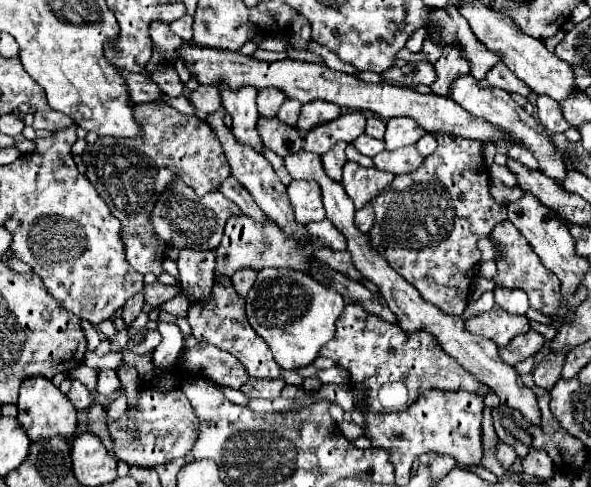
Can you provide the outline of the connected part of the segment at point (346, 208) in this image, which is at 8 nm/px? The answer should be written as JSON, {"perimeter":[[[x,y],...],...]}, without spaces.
{"perimeter":[[[300,151],[300,153],[294,153],[294,155],[288,155],[286,157],[286,169],[288,173],[292,175],[292,179],[306,179],[306,181],[316,181],[322,189],[322,197],[324,197],[324,209],[326,209],[326,217],[342,231],[342,235],[346,237],[347,249],[352,253],[352,259],[354,259],[354,265],[356,269],[366,277],[370,279],[372,283],[378,285],[384,301],[388,303],[390,311],[396,315],[398,319],[398,325],[402,331],[406,333],[418,333],[418,331],[426,331],[432,335],[434,343],[440,345],[440,349],[458,361],[458,365],[462,365],[468,373],[472,373],[478,381],[482,381],[484,385],[492,387],[498,397],[500,397],[500,403],[512,407],[512,409],[520,409],[522,415],[526,415],[532,423],[538,423],[540,419],[540,411],[538,411],[538,403],[536,403],[536,397],[534,393],[522,383],[520,375],[516,373],[516,369],[508,363],[504,363],[500,357],[498,357],[498,345],[486,337],[478,337],[478,335],[472,335],[466,331],[464,323],[468,321],[468,317],[476,315],[476,313],[482,313],[482,311],[490,311],[494,307],[494,295],[490,291],[486,291],[478,301],[470,303],[466,307],[466,311],[456,317],[456,315],[448,315],[444,313],[442,309],[438,309],[436,305],[430,305],[426,303],[420,293],[406,281],[402,279],[394,269],[390,269],[390,265],[386,265],[386,261],[370,249],[368,245],[368,237],[364,233],[358,233],[356,225],[354,225],[354,203],[350,201],[350,197],[346,197],[346,191],[344,187],[338,183],[338,181],[332,181],[326,173],[324,173],[324,167],[322,167],[322,161],[316,153],[308,153],[308,151]]]}

